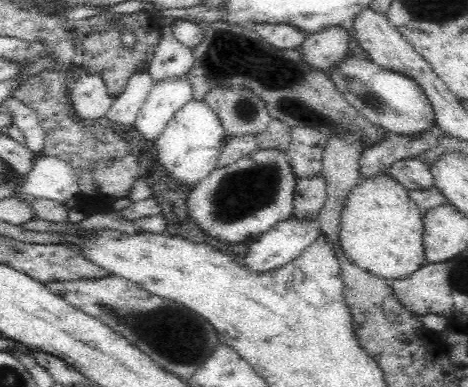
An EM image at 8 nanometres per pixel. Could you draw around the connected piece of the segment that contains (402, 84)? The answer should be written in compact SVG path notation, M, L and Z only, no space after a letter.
M346 55L328 73L343 99L352 105L366 120L382 127L393 137L397 135L420 135L436 125L432 105L419 83L408 76L390 71L360 56Z

